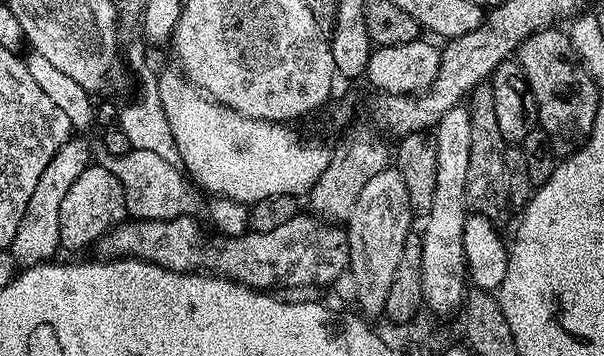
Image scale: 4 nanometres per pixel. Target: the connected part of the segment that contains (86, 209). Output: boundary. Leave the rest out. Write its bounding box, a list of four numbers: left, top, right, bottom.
[58,162,127,252]

